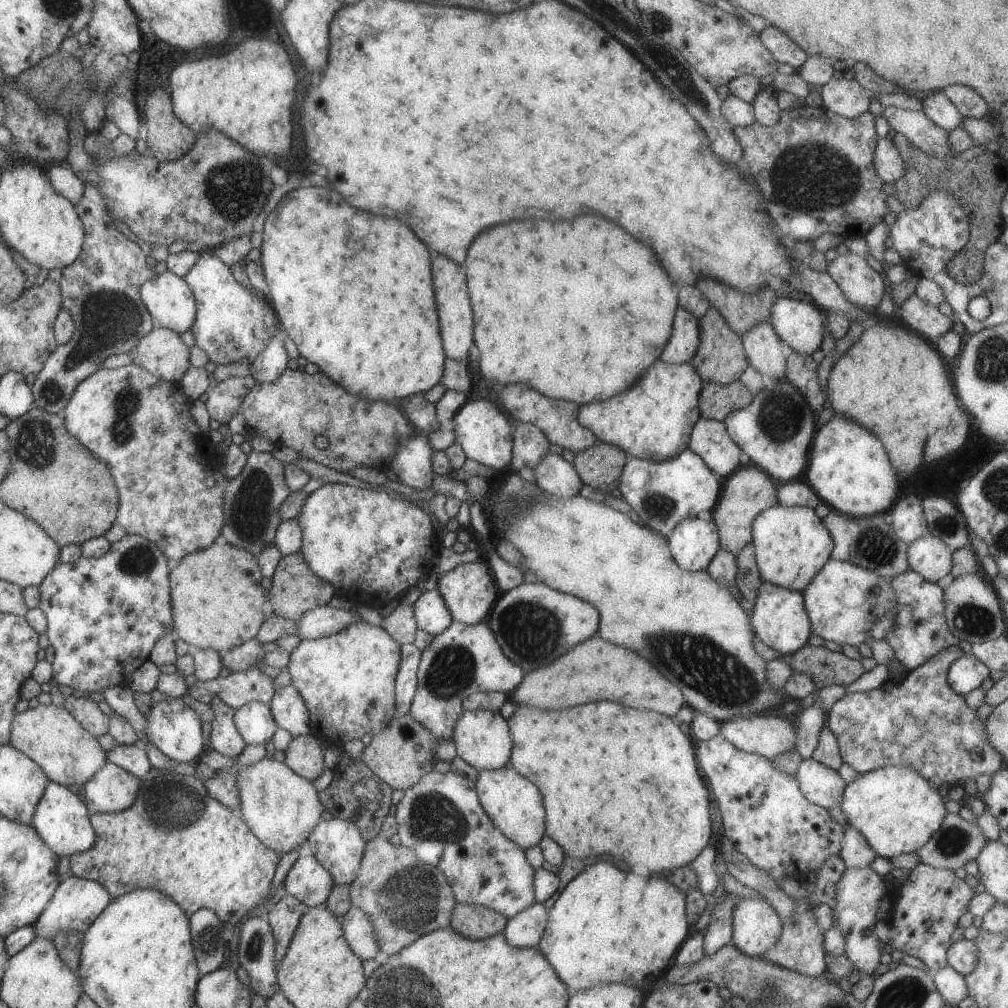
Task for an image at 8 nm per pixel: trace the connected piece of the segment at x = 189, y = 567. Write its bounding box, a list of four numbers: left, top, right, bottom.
[170,543,269,654]

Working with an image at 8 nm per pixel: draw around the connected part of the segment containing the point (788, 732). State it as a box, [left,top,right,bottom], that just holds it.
[720,716,796,759]

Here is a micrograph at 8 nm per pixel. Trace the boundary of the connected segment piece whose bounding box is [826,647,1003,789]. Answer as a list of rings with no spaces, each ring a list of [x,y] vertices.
[[[946,647],[922,666],[907,672],[900,684],[888,680],[870,691],[846,693],[832,704],[826,723],[836,736],[842,759],[859,775],[885,767],[912,768],[936,789],[944,784],[964,786],[966,780],[976,781],[980,775],[992,777],[1001,770],[1003,759],[988,743],[985,722],[978,719],[977,711],[968,707],[964,695],[957,694],[947,682],[950,665],[961,655],[960,648]]]

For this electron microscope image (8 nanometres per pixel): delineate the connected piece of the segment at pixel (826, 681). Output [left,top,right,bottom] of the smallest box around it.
[781,644,867,689]

